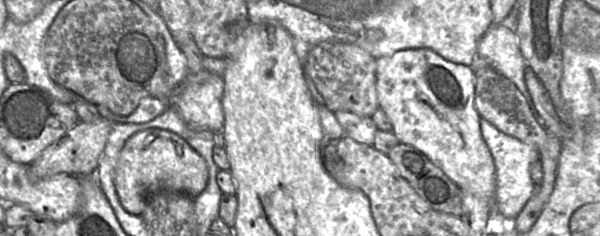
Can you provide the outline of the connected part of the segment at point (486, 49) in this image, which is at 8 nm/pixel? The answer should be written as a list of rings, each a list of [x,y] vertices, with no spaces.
[[[503,23],[492,24],[481,37],[477,54],[491,68],[510,79],[526,96],[531,107],[531,98],[524,81],[526,60],[520,52],[519,42],[513,29]]]

